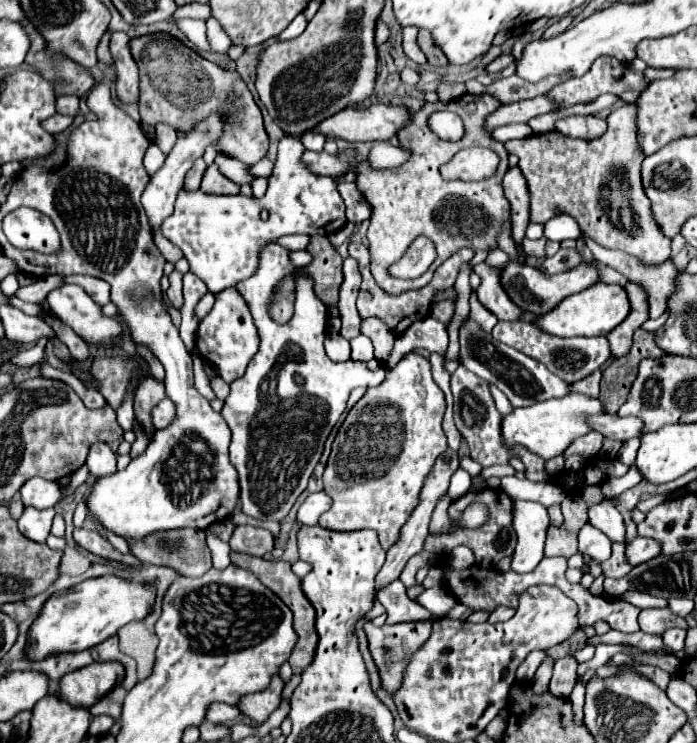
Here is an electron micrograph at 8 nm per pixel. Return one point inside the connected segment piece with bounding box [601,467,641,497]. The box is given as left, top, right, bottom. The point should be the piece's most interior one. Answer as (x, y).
(612, 487)

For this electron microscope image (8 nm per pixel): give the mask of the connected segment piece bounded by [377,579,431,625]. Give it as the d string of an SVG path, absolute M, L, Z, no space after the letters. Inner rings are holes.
M397 579L379 589L377 599L387 609L387 623L403 623L403 621L423 621L429 619L431 613L417 605L417 601L409 599L405 593L405 585Z

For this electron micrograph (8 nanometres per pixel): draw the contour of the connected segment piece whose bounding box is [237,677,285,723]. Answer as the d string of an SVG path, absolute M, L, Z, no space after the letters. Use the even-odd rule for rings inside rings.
M277 677L275 681L271 681L271 685L265 691L251 693L251 697L243 697L243 701L239 701L237 707L241 709L241 713L245 713L261 723L279 707L283 685L285 683Z

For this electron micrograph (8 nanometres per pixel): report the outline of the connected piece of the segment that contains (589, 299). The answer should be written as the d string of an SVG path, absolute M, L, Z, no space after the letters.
M597 283L589 289L583 289L571 297L565 297L555 309L539 315L533 323L555 337L579 337L579 335L607 335L613 331L629 313L627 293L619 285Z

